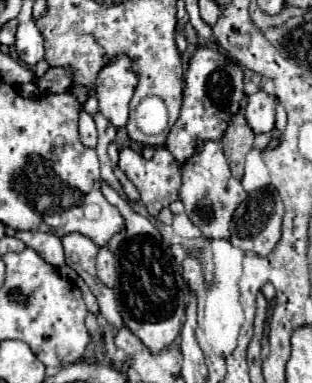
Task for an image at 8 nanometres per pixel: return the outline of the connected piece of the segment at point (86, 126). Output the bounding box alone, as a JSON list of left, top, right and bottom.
[79,110,97,148]

